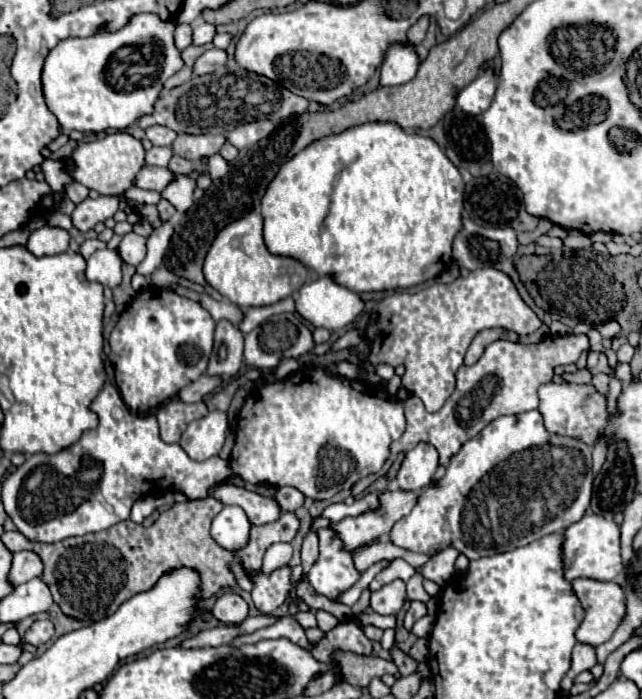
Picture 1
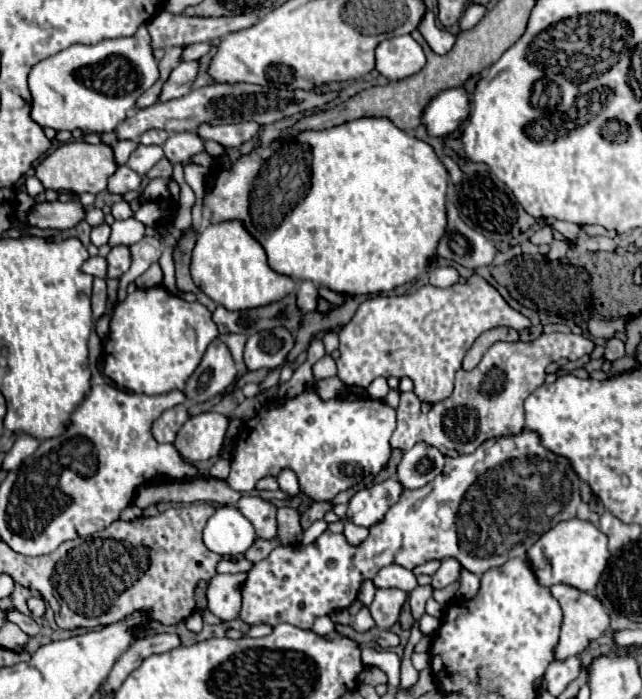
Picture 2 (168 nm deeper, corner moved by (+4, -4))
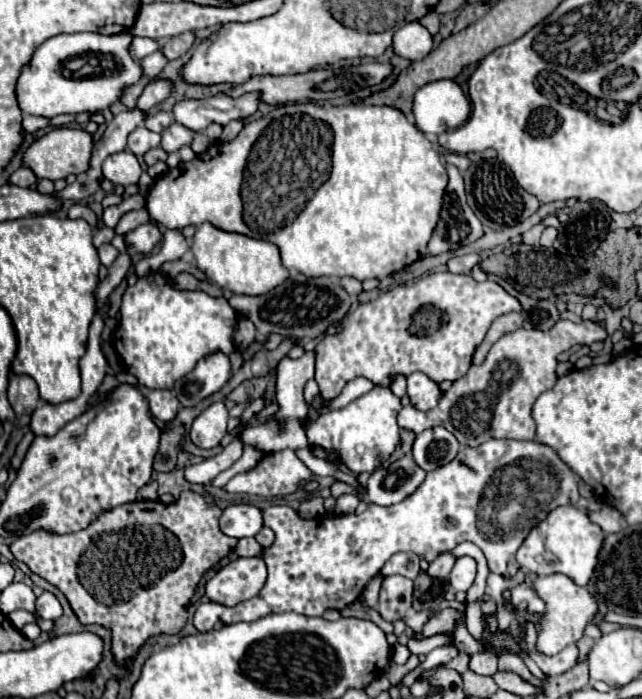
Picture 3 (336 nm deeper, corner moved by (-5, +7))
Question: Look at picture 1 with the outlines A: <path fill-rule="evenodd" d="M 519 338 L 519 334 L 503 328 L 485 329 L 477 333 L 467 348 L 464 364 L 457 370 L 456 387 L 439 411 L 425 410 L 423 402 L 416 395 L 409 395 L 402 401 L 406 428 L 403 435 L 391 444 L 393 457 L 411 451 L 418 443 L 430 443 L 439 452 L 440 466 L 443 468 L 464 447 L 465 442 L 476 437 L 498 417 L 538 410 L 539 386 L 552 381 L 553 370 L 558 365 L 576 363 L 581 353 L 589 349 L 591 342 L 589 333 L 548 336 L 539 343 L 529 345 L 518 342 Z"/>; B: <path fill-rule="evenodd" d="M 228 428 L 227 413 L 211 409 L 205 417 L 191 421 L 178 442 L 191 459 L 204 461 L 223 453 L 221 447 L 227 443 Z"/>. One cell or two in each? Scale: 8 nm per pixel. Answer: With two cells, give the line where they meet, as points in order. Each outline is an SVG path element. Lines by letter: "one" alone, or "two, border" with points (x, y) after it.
A: two, border (517, 342), (505, 339), (493, 340), (473, 364), (463, 364)
B: one

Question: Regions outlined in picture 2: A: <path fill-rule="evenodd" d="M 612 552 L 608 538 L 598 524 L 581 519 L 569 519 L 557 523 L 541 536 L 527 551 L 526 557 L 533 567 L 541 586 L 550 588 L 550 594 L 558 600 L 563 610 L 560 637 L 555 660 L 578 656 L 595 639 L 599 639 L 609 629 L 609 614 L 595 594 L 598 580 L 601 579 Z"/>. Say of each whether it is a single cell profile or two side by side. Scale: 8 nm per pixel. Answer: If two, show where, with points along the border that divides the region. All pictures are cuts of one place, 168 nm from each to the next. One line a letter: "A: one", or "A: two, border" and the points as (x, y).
A: two, border (549, 587), (552, 584), (562, 582), (582, 590), (594, 592)

